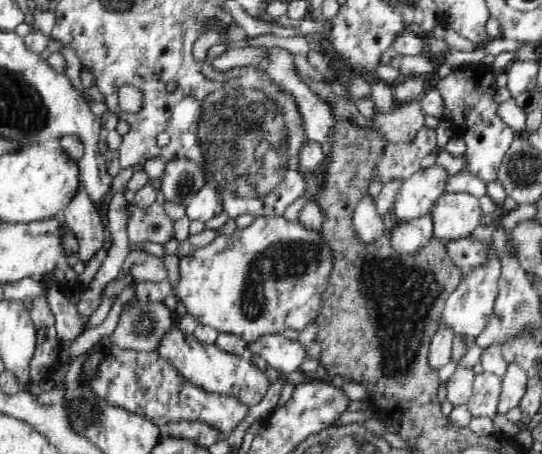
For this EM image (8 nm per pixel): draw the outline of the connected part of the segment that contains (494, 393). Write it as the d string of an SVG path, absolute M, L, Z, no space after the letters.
M495 372L475 374L472 394L467 402L472 416L492 419L498 412L502 376Z

